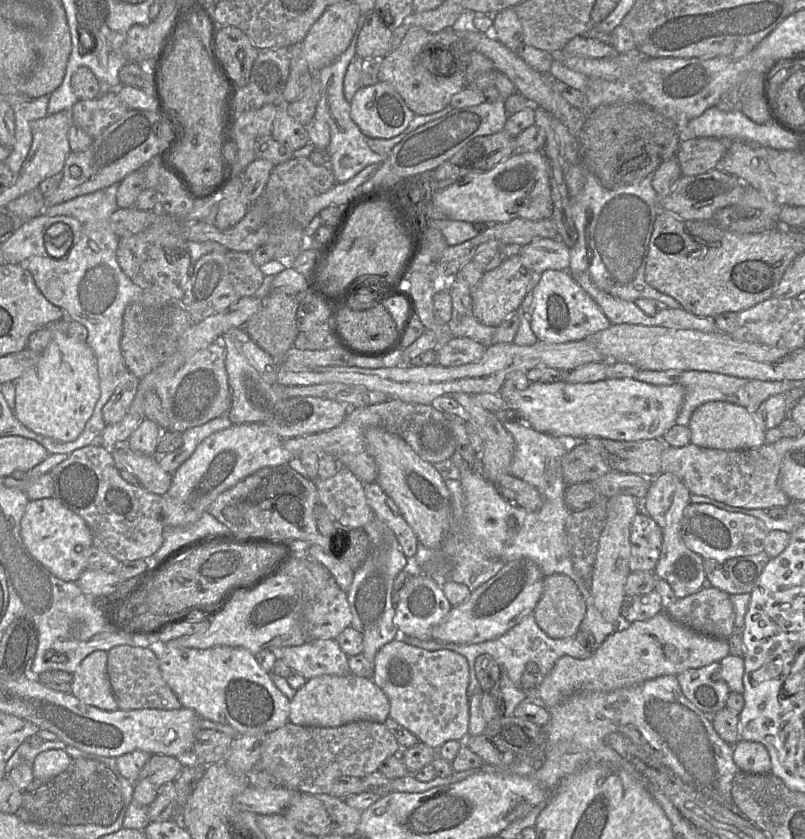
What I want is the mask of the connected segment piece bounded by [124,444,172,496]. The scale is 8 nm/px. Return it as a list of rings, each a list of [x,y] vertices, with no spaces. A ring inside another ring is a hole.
[[[124,445],[125,459],[132,472],[137,476],[139,484],[145,490],[164,495],[172,484],[172,474],[164,471],[158,463],[158,455],[145,455],[135,452]]]

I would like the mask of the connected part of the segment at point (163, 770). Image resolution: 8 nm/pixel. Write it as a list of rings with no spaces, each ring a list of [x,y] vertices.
[[[153,754],[140,772],[140,779],[147,779],[157,788],[173,782],[180,774],[185,759],[163,754]]]

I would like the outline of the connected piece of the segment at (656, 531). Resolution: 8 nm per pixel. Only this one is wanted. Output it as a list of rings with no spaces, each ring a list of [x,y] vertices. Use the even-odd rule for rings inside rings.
[[[643,510],[639,511],[630,528],[630,571],[654,571],[660,557],[662,541],[662,530],[658,524]]]

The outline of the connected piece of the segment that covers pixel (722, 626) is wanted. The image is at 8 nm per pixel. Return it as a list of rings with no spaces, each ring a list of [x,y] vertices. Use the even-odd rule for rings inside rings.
[[[709,584],[694,594],[677,599],[662,612],[673,621],[707,636],[728,639],[735,632],[735,609],[729,594]]]

